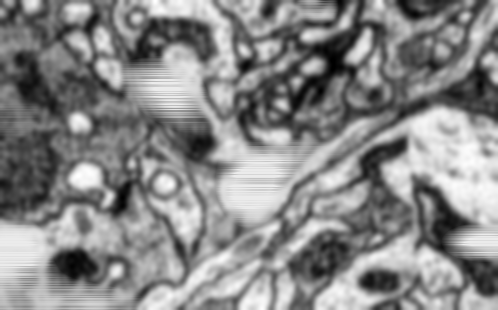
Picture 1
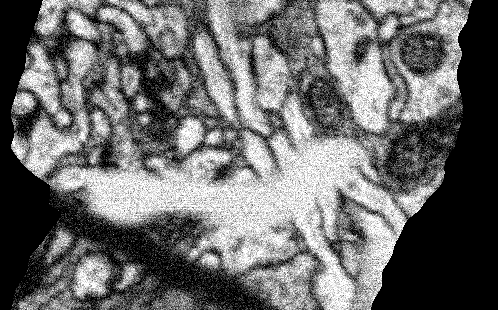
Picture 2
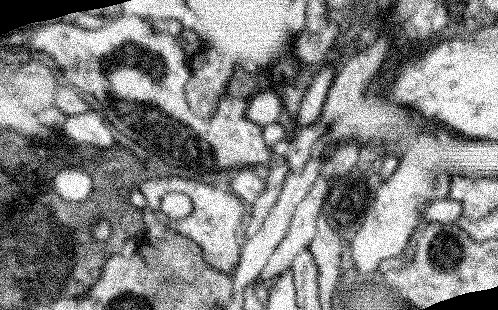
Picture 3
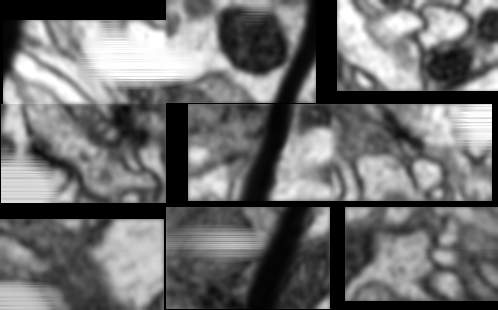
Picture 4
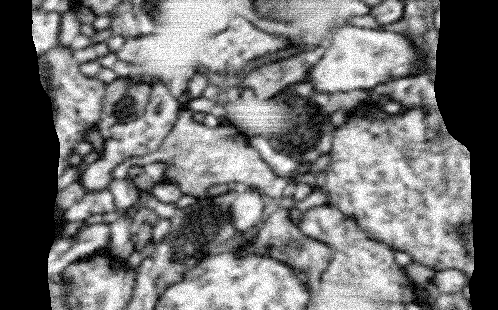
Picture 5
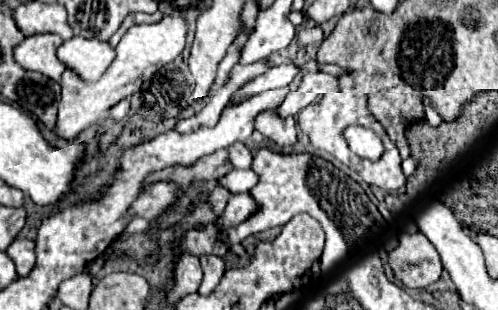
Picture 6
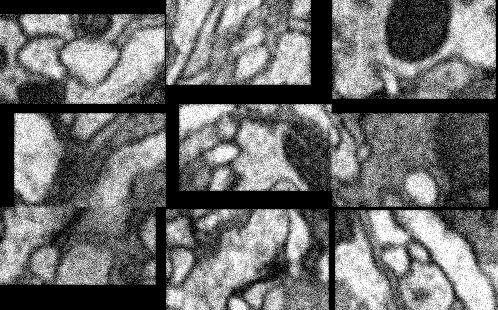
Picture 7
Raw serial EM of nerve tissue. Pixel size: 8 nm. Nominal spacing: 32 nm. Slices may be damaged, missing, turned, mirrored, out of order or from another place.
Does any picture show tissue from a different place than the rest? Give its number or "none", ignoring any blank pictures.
5

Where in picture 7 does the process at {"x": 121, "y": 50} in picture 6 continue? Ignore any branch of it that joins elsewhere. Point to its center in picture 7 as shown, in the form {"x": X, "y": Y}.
{"x": 148, "y": 52}

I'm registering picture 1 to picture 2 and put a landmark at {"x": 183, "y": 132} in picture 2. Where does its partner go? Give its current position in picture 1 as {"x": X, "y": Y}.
{"x": 280, "y": 130}

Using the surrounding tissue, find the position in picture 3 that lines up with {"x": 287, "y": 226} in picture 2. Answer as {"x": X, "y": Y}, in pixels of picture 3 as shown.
{"x": 239, "y": 246}

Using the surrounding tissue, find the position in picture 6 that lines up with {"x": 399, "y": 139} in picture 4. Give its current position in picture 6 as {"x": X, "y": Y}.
{"x": 103, "y": 258}

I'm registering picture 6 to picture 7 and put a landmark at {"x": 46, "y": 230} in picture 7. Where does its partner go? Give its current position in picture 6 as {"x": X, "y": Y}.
{"x": 78, "y": 261}

